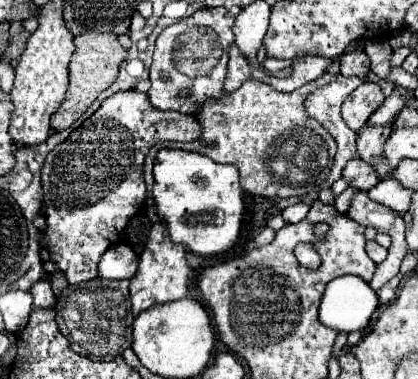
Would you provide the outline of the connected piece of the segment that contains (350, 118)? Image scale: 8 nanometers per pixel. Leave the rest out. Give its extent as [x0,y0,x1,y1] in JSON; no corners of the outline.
[342,82,384,132]

